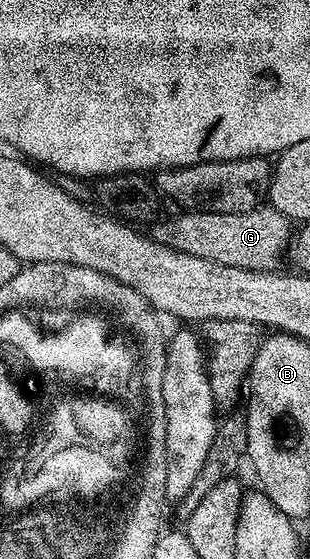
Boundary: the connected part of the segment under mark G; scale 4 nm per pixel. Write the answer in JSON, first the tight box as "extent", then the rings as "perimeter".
{"extent":[149,205,293,271],"perimeter":[[[260,205],[245,213],[184,210],[163,218],[167,219],[160,223],[152,222],[152,227],[149,227],[151,238],[161,245],[177,249],[181,253],[190,253],[193,257],[205,257],[205,261],[213,261],[217,265],[250,271],[276,270],[280,266],[279,258],[284,258],[293,235],[292,220],[270,205]]]}

